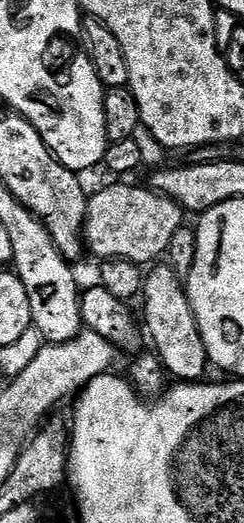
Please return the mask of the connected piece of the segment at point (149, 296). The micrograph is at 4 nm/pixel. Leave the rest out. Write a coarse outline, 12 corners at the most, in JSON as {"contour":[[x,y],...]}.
{"contour":[[152,267],[141,301],[149,344],[168,377],[209,369],[187,289]]}

